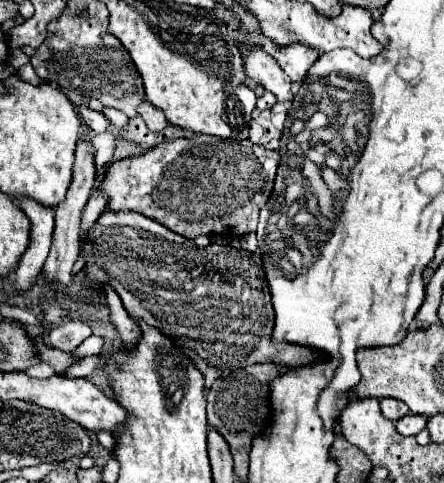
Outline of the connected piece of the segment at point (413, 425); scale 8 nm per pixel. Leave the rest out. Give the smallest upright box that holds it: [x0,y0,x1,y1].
[396,415,426,435]

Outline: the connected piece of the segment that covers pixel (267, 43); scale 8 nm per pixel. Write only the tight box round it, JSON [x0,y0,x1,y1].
[258,35,320,79]

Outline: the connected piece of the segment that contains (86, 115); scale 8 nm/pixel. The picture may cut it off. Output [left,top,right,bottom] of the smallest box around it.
[80,107,110,133]

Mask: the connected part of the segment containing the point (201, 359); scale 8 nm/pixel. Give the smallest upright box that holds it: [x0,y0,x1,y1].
[82,211,322,389]

